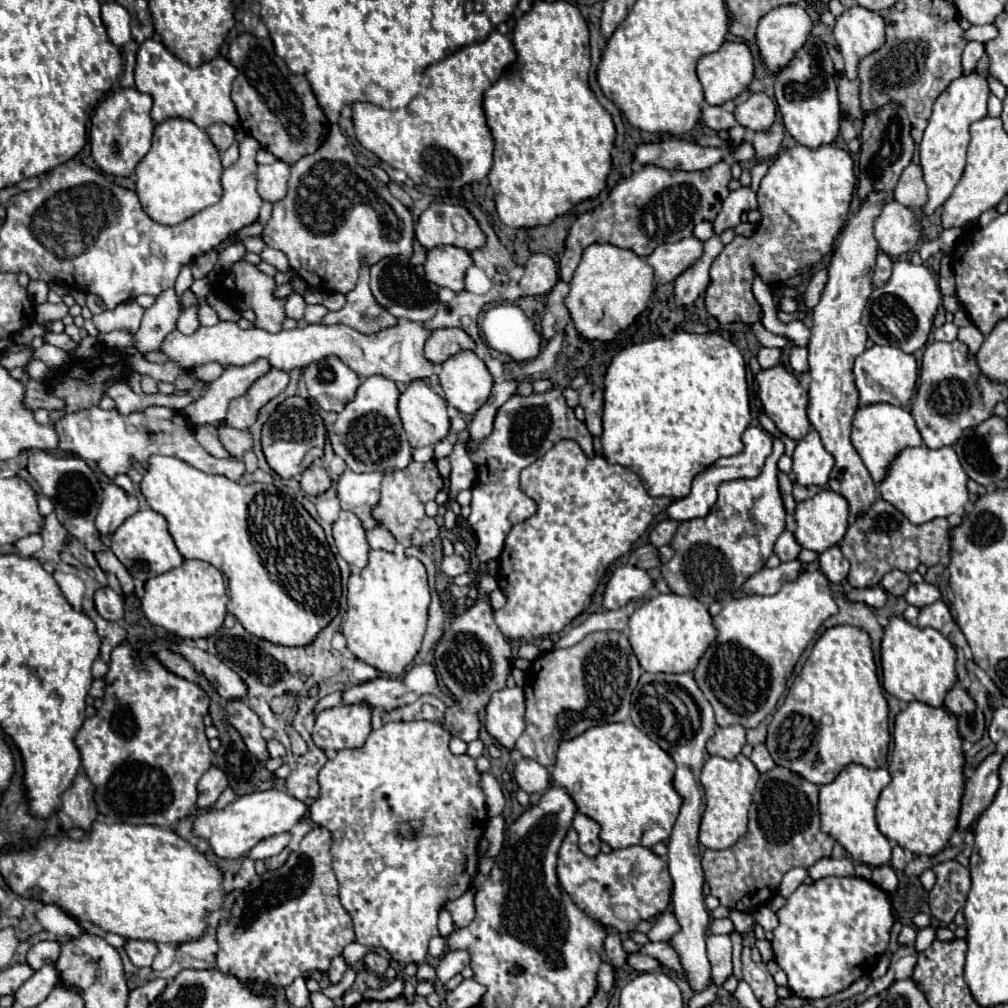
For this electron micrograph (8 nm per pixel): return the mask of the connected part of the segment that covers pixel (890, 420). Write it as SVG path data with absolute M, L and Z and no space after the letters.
M877 403L877 405L869 405L869 407L859 407L853 419L853 429L851 429L851 441L857 449L857 453L861 455L867 471L871 473L871 479L875 481L875 485L879 485L889 471L889 465L893 463L893 459L907 447L917 447L923 445L921 435L915 427L915 419L909 411L905 411L903 407L895 407L889 403Z

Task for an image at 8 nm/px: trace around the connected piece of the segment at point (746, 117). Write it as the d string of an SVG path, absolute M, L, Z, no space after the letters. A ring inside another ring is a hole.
M753 93L747 101L739 103L733 111L735 119L751 131L767 131L775 121L775 101L765 93Z

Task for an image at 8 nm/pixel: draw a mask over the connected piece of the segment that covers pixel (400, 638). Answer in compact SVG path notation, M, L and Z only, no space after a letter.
M371 551L367 567L349 577L347 603L347 621L341 625L347 649L363 663L401 677L415 659L427 627L431 595L423 563L417 557L397 561L389 551Z

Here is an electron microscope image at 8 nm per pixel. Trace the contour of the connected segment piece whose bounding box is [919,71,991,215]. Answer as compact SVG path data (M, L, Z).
M971 71L969 75L961 75L957 81L951 81L951 85L937 97L929 125L923 135L923 141L919 145L921 167L923 167L925 183L929 189L929 199L923 207L923 211L927 215L931 215L937 207L941 207L947 201L947 197L953 193L953 189L965 169L969 127L971 127L971 123L975 123L987 115L989 95L991 95L991 91L989 91L987 77L977 71Z

